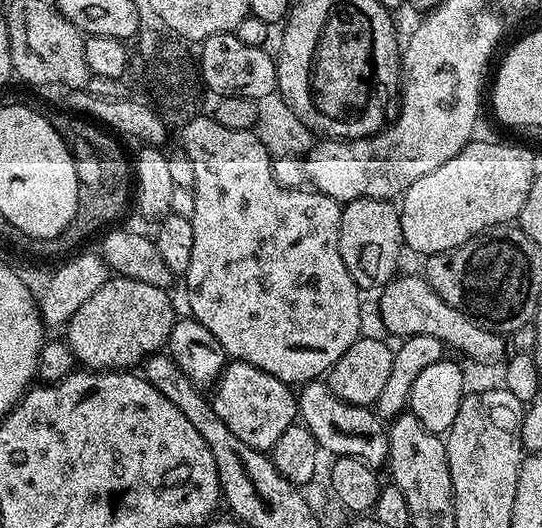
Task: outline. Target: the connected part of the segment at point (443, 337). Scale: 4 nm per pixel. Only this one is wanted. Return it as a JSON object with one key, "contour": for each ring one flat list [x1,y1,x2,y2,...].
{"contour":[[396,276,395,280,383,286,378,297,379,317,383,320,384,327,393,336,399,337,398,339,433,335,433,339,437,339,448,350,456,349,471,361,504,360,504,338,493,330,485,328,478,321,474,321,469,315,457,311,457,307,449,307,449,303,445,303,441,295,433,291,426,276]]}

